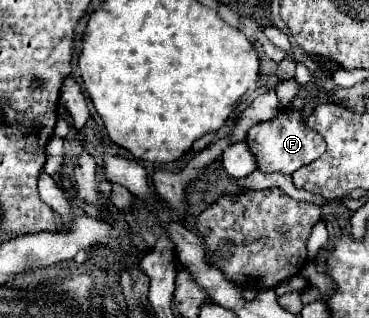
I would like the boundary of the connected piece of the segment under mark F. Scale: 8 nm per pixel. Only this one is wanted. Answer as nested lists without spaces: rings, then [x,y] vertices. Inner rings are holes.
[[[282,109],[274,119],[262,121],[258,125],[254,125],[248,131],[246,143],[250,147],[250,151],[256,157],[258,169],[262,169],[264,173],[272,173],[272,171],[280,171],[280,173],[294,173],[296,169],[316,161],[324,151],[326,151],[326,143],[322,139],[320,133],[316,133],[314,129],[308,129],[304,123],[304,115],[298,109]]]

